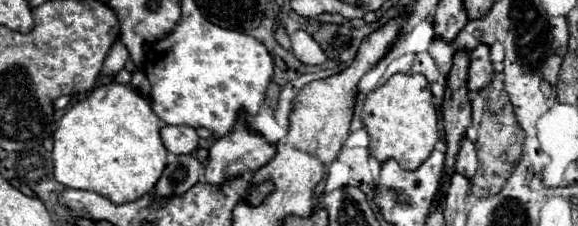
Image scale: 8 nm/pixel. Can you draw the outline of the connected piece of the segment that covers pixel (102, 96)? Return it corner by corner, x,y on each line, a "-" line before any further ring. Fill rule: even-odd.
117,82
95,88
85,100
71,106
57,124
53,134
57,182
97,192
113,204
127,204
149,194
167,166
167,150
159,136
163,126
165,122
133,88

